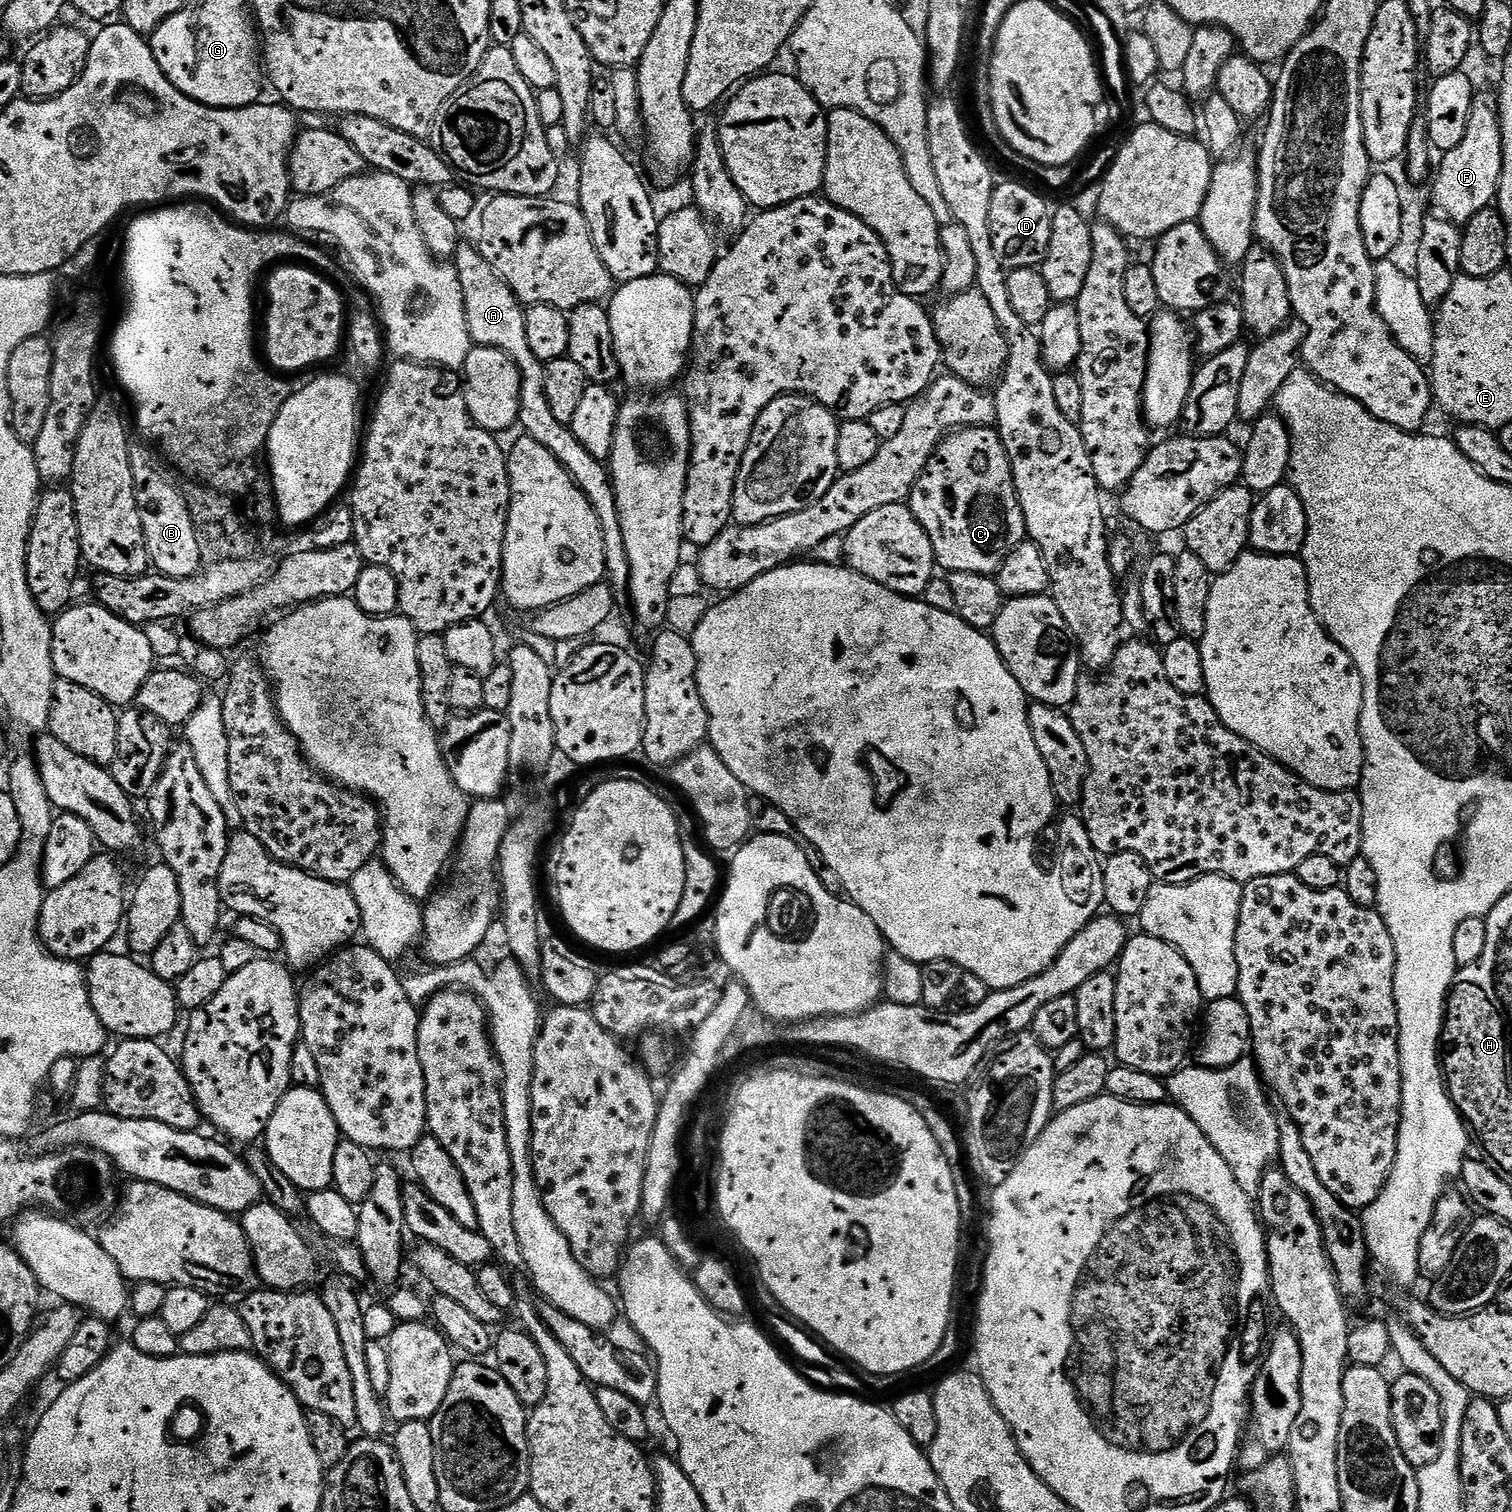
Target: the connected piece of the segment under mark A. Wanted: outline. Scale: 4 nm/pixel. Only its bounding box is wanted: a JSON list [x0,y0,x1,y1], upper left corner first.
[454,243,630,594]

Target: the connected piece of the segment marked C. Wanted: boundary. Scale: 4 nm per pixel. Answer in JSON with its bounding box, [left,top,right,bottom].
[906,426,1026,575]

